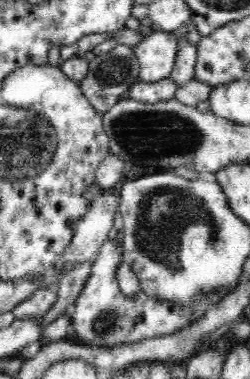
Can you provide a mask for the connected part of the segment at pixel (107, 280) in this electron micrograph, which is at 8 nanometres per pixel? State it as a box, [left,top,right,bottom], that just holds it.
[70,239,193,349]

